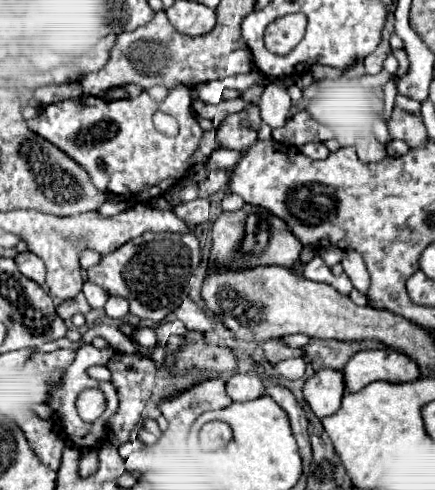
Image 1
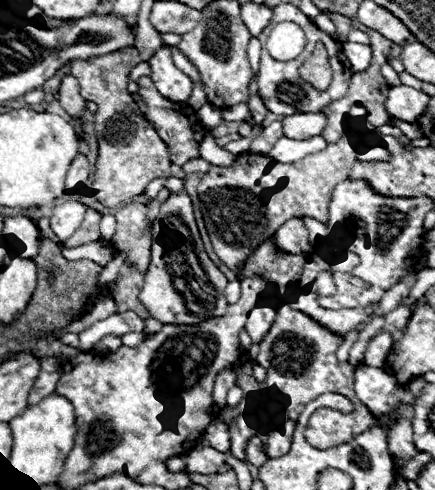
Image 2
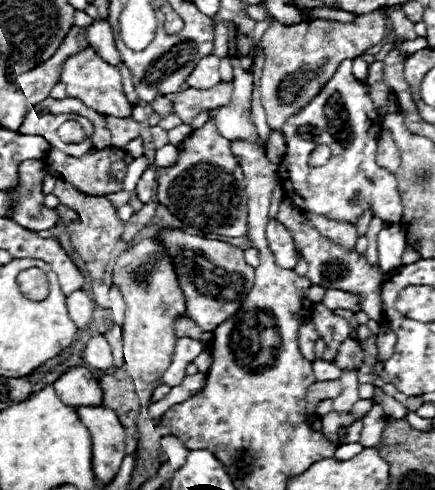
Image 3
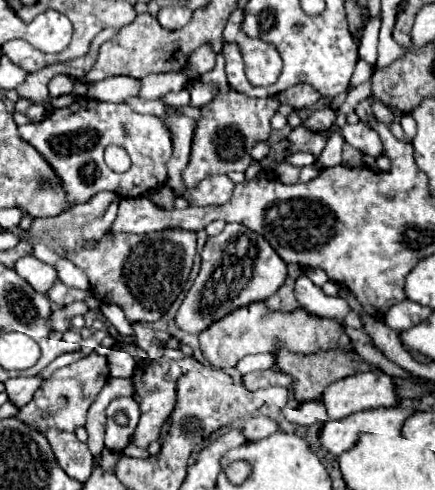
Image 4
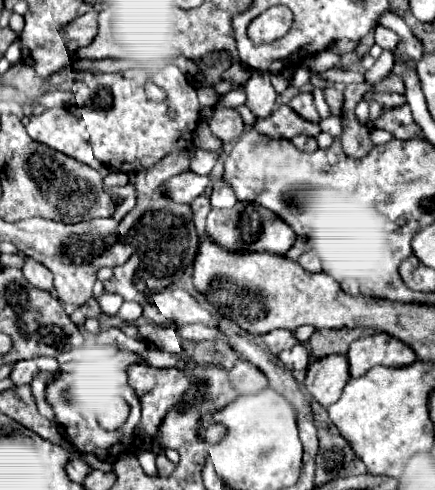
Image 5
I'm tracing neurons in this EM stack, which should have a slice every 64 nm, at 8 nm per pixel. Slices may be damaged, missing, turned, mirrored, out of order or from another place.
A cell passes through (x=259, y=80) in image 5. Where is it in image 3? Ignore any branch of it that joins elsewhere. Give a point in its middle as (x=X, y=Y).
(x=333, y=300)

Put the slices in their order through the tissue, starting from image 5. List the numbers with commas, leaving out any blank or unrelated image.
5, 1, 3, 4, 2

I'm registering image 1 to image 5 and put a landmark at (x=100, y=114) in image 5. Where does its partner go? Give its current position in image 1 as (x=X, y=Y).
(x=107, y=141)

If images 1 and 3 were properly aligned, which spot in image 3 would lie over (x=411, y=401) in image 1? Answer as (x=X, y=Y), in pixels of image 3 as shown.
(x=76, y=479)

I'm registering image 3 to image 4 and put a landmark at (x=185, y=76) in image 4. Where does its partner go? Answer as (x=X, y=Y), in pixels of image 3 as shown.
(x=402, y=224)

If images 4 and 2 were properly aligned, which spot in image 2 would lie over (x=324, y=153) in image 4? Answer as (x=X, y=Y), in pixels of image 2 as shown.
(x=221, y=424)

